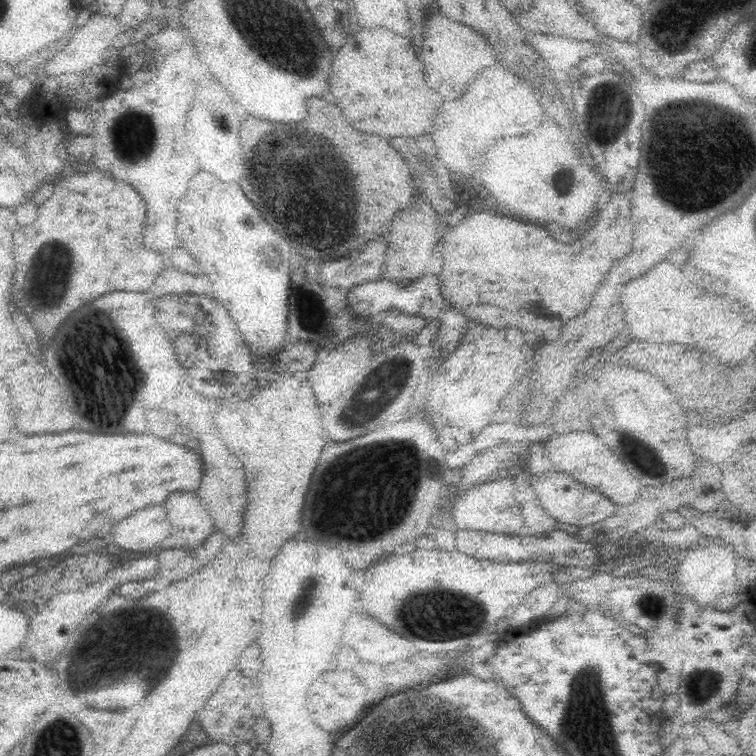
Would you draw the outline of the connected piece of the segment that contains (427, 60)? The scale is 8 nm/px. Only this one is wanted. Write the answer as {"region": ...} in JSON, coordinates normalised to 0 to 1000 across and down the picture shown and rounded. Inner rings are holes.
{"region":[[[579,12],[563,24],[558,50],[558,93],[566,114],[577,122],[614,122],[630,98],[635,98],[643,87],[653,87],[659,77],[648,52],[643,52],[630,38],[586,20]]]}

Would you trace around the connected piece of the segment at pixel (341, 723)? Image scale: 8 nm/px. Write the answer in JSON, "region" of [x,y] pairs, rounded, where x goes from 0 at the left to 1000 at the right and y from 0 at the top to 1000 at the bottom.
{"region":[[[429,892],[423,897],[418,897],[418,902],[413,905],[407,918],[407,937],[413,942],[413,947],[421,952],[421,960],[431,968],[437,968],[439,976],[442,971],[447,971],[444,976],[450,975],[455,966],[466,963],[481,937],[481,907],[476,905],[476,899],[468,892]]]}

